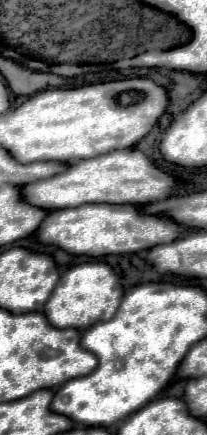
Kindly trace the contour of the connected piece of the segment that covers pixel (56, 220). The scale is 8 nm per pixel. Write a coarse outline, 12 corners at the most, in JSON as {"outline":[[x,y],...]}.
{"outline":[[134,204],[52,210],[40,244],[90,258],[142,252],[182,232]]}

